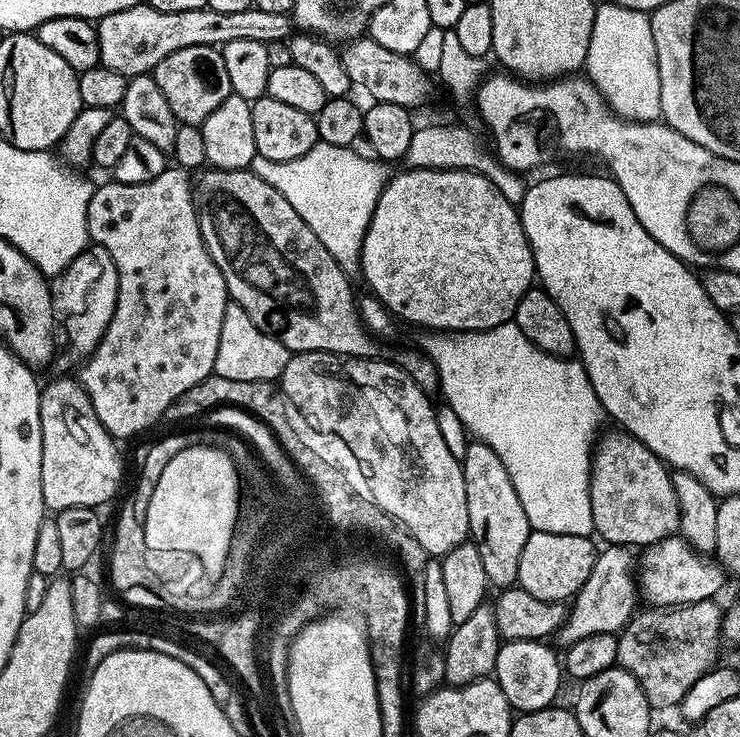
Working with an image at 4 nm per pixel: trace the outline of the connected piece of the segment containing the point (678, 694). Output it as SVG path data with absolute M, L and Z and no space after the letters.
M715 599L694 602L690 605L678 605L675 608L649 607L648 612L641 611L632 617L632 620L624 631L618 636L618 664L625 668L642 686L642 690L648 699L648 705L654 710L660 708L675 709L682 702L686 690L702 678L717 663L720 656L720 644L722 645L722 633L724 631L723 607L716 605Z

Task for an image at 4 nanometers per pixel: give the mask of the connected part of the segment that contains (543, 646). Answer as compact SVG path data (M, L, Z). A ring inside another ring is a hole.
M504 640L500 645L494 671L496 685L506 694L508 705L517 713L537 712L553 707L560 692L562 660L557 649L543 640Z

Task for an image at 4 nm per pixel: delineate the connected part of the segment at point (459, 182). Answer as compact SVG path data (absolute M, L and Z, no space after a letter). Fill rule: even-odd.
M408 168L403 171L398 173L397 176L395 173L382 190L382 194L374 206L370 226L366 230L366 238L362 242L359 275L364 276L365 282L368 283L367 291L371 295L377 296L397 321L403 322L405 320L408 324L417 324L420 330L481 332L482 330L490 330L494 326L509 323L515 317L518 302L522 302L522 298L528 293L529 288L533 287L534 281L537 279L532 247L524 233L517 205L507 201L482 174L474 174L466 170L450 170L449 168L443 168L442 170Z

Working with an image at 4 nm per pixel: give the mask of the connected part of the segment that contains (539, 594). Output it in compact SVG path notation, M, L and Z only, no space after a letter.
M533 530L530 538L526 538L526 547L522 549L522 562L518 562L519 587L524 588L526 594L551 604L571 601L594 570L598 548L592 542L586 536Z

